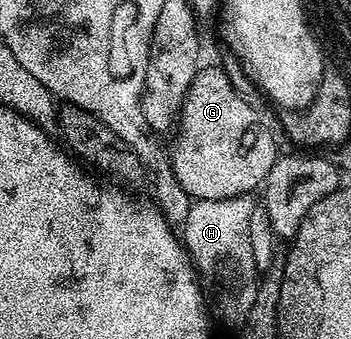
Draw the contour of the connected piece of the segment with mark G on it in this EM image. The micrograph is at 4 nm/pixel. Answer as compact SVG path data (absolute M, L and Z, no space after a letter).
M207 66L196 71L180 109L178 129L175 131L176 143L172 150L170 146L172 171L174 176L178 176L178 184L182 184L188 197L193 200L251 195L254 190L259 191L264 186L268 173L277 160L276 138L268 131L263 116L236 91L231 76L220 66Z

